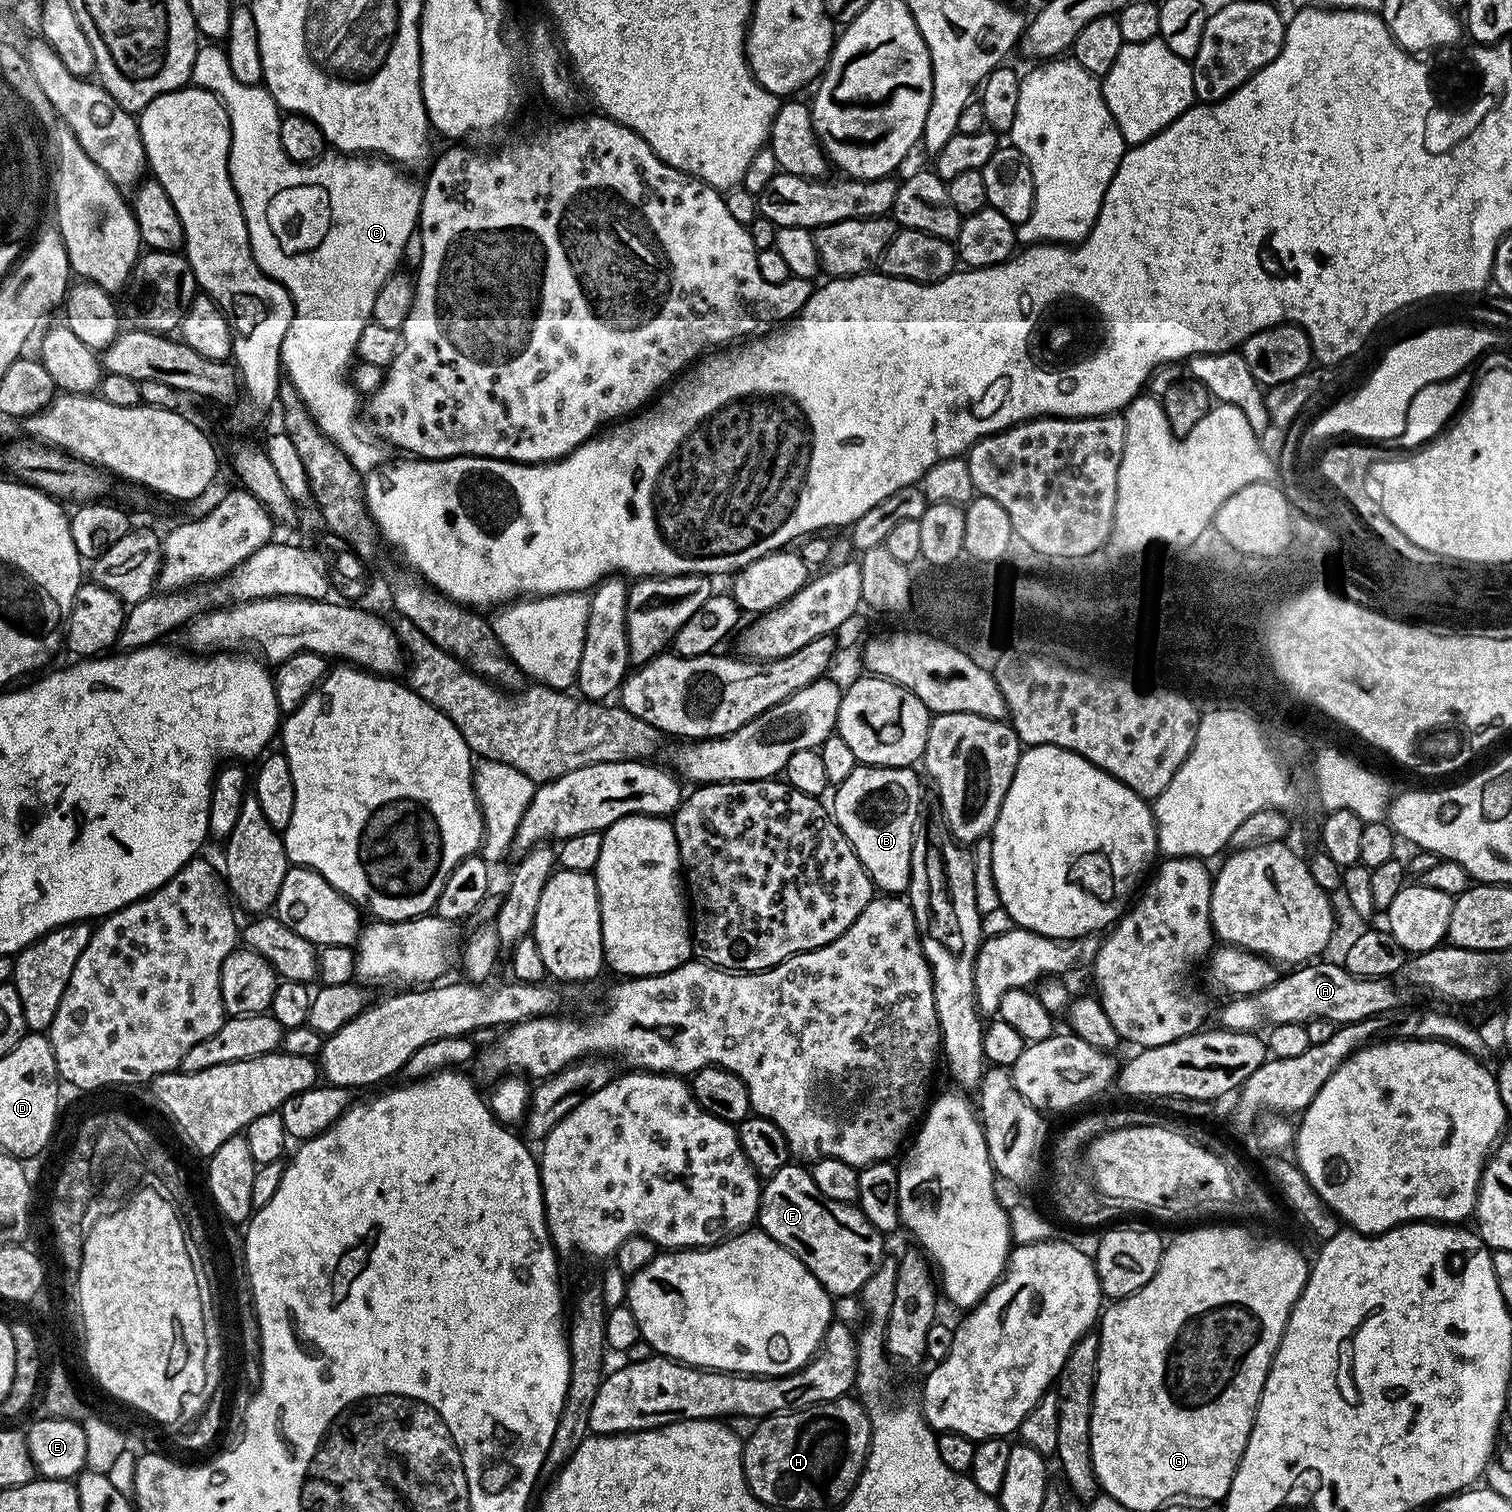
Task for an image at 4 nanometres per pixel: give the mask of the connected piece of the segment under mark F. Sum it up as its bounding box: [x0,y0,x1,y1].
[759,1162,885,1297]

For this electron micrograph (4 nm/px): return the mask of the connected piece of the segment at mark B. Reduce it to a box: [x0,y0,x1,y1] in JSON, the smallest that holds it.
[830,764,922,894]

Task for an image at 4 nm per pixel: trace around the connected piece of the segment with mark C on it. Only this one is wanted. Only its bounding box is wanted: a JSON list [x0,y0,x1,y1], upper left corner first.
[191,42,421,474]

